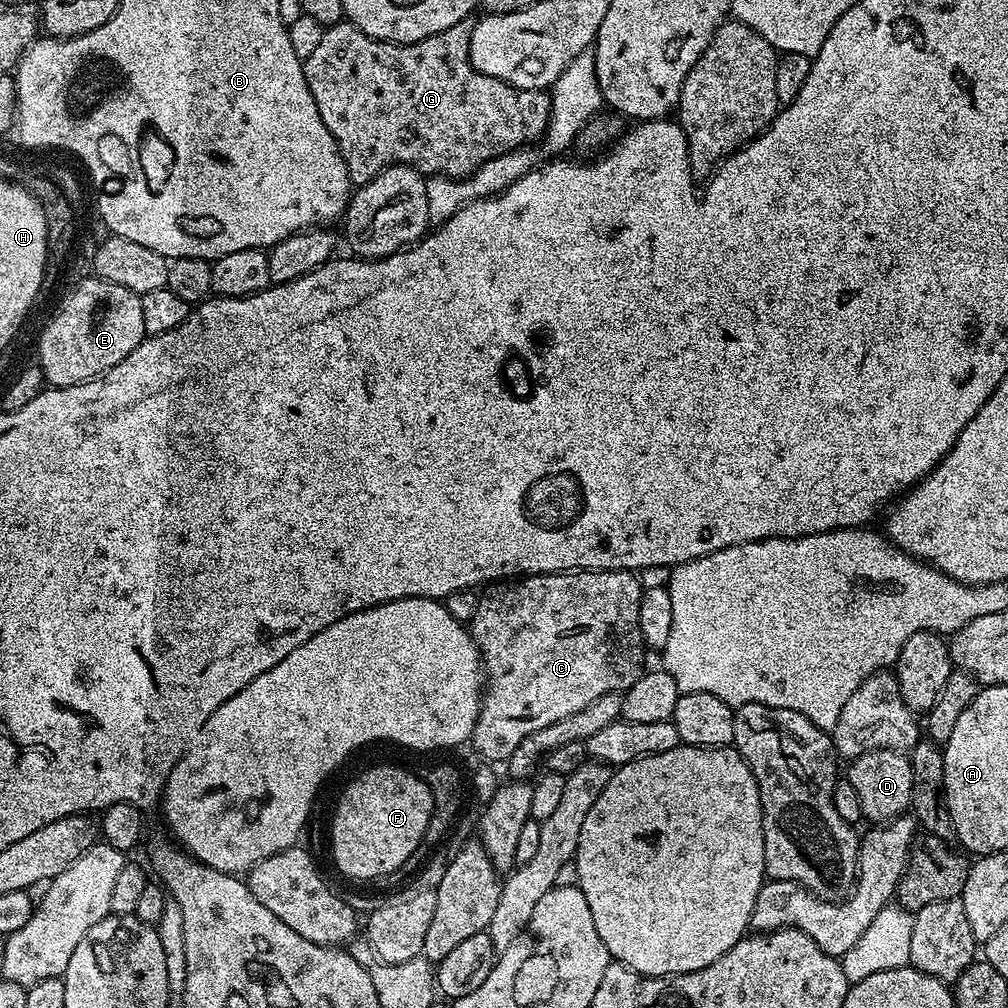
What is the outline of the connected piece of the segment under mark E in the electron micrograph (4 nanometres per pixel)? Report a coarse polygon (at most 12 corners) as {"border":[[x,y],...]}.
{"border":[[89,275],[40,332],[43,383],[109,372],[146,335],[142,302]]}

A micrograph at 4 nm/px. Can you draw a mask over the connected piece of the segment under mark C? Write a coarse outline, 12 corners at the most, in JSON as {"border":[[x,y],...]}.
{"border":[[628,570],[488,590],[470,744],[518,742],[644,675]]}

